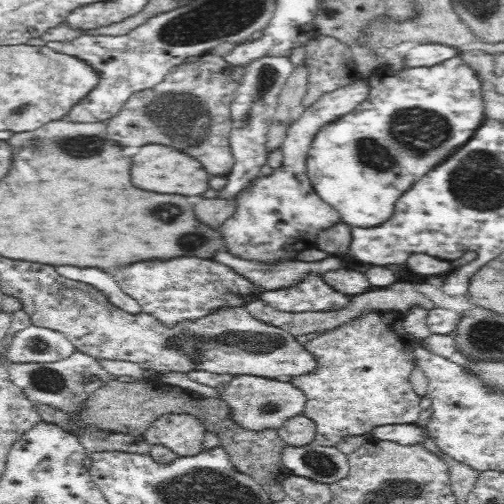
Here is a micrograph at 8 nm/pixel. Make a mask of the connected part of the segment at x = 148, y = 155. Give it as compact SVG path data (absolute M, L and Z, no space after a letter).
M140 146L136 154L130 156L130 184L140 190L150 190L158 194L180 194L180 196L196 196L206 190L208 176L202 166L180 154L174 148L166 146Z

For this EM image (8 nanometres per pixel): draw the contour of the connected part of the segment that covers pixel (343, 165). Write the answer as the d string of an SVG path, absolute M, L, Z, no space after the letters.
M452 56L430 68L410 68L397 73L379 69L371 74L362 102L318 133L308 154L307 175L318 197L340 212L348 228L370 230L386 224L394 216L400 196L432 166L450 156L458 144L470 138L485 118L482 82L477 73L460 56Z

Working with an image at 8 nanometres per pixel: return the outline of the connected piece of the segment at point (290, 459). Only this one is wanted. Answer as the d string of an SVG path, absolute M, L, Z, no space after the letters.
M316 442L306 446L284 446L281 462L291 475L327 485L346 479L350 475L346 454L336 447L320 446Z

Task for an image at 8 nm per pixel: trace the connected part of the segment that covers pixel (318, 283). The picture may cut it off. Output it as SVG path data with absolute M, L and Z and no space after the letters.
M308 271L287 285L258 293L257 298L283 313L329 313L347 308L353 295L334 289L325 281L322 273Z

